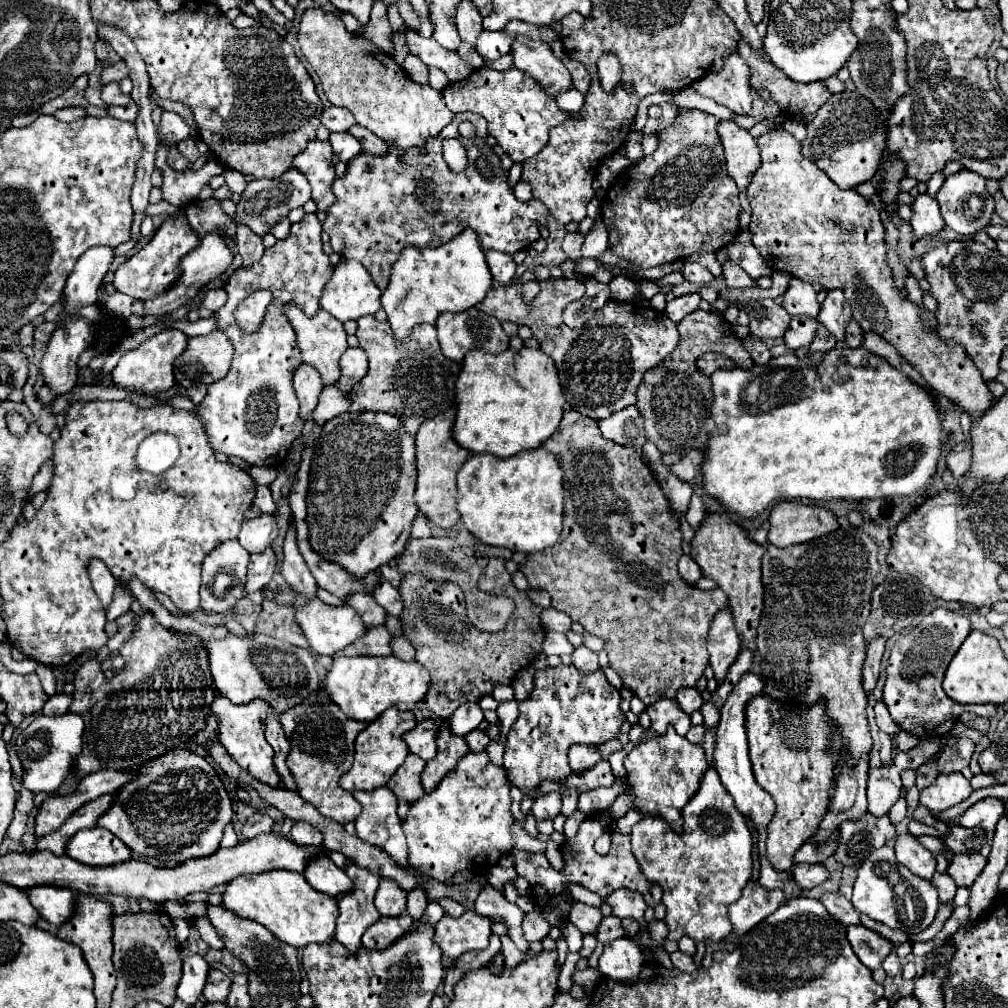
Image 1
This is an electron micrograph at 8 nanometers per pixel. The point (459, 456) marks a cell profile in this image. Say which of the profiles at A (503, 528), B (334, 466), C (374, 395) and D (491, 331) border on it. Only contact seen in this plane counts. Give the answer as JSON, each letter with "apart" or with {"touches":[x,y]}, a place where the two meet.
{"A":{"touches":[457,488]},"B":{"touches":[416,477]},"C":{"touches":[433,417]},"D":"apart"}

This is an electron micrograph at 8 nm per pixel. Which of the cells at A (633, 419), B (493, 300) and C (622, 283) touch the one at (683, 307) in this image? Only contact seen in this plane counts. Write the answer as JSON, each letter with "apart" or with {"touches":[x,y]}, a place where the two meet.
{"A":"apart","B":{"touches":[668,318]},"C":"apart"}

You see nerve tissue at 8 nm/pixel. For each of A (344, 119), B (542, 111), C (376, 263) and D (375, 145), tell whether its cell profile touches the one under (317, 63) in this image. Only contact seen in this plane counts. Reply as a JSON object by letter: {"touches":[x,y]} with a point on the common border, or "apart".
{"A":{"touches":[348,109]},"B":{"touches":[445,103]},"C":{"touches":[413,146]},"D":{"touches":[373,133]}}

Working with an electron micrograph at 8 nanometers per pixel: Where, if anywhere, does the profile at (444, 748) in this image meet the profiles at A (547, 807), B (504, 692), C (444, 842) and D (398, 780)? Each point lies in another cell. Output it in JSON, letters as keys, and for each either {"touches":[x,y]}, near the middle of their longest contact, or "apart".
{"A":"apart","B":"apart","C":{"touches":[448,772]},"D":{"touches":[422,779]}}

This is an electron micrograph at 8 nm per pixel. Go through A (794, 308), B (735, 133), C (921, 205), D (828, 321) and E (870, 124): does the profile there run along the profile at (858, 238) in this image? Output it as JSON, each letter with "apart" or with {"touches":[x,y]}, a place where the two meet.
{"A":{"touches":[802,280]},"B":{"touches":[759,165]},"C":"apart","D":{"touches":[846,297]},"E":{"touches":[822,171]}}

